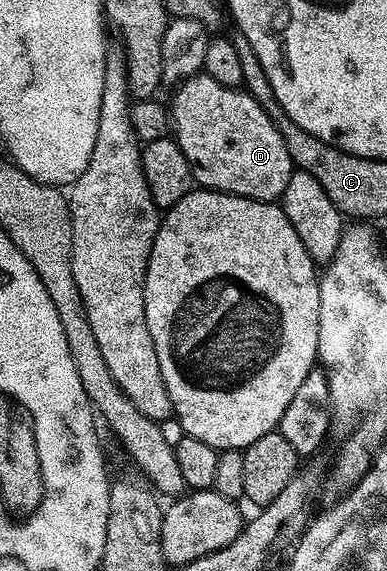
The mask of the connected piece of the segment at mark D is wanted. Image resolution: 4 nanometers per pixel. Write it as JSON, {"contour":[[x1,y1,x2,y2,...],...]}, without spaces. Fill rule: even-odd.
{"contour":[[196,75,186,78,176,89,179,90,176,91,175,98,172,99,171,105,169,101,169,121,173,126,174,141,179,144,181,151,185,155,185,159,191,164,191,176,194,184,205,189,214,189,217,193,231,193,235,197,248,197,254,201,278,202,285,191,285,183,289,183,289,179,293,172,291,156,289,155,289,147,285,145,285,139,281,135,281,131,275,126,271,116,261,107,261,103,257,103,255,96,247,92,246,88,240,87,234,89,228,85,217,83,217,79,213,79,206,75]]}

